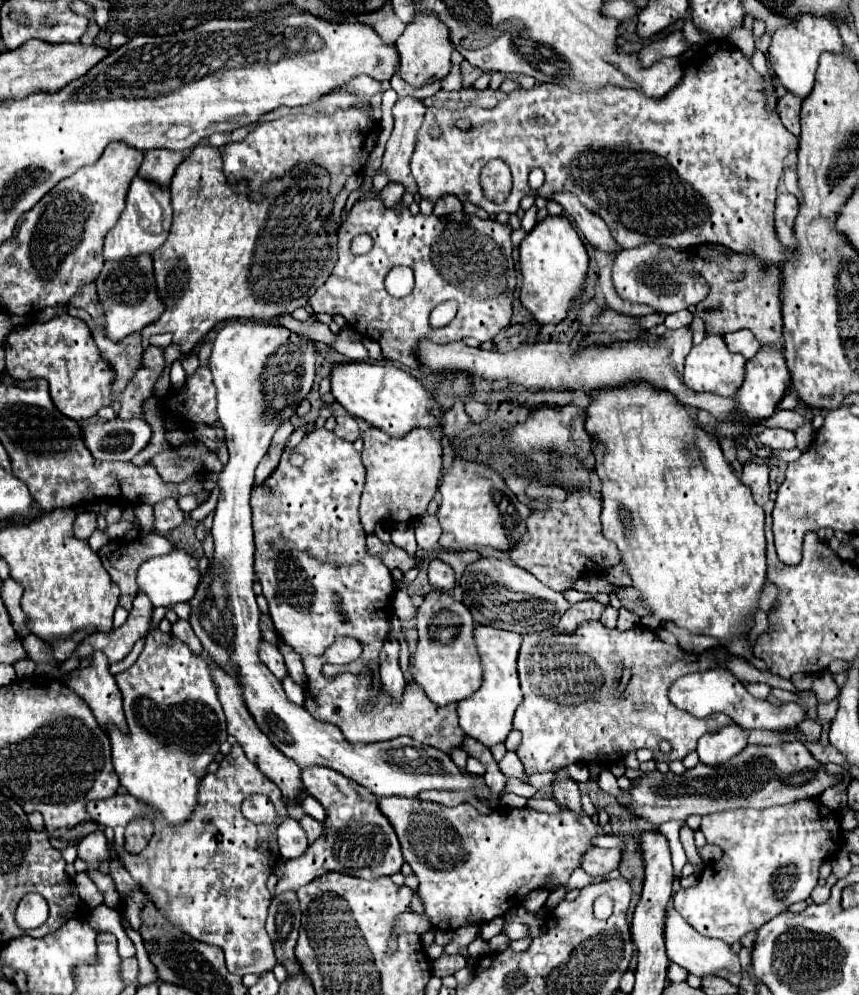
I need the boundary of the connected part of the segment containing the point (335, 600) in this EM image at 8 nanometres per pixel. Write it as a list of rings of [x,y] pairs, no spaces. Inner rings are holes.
[[[324,427],[312,429],[304,435],[300,445],[296,445],[296,451],[306,459],[302,467],[290,465],[288,457],[292,451],[294,449],[286,447],[286,457],[280,459],[278,473],[272,473],[270,479],[266,479],[262,485],[256,485],[258,495],[252,495],[256,575],[262,583],[270,617],[278,635],[298,655],[322,655],[336,641],[336,637],[354,637],[360,641],[364,649],[360,659],[352,665],[324,665],[322,673],[326,677],[334,677],[344,671],[372,675],[366,663],[378,661],[382,643],[388,637],[392,613],[390,599],[396,589],[388,567],[376,555],[366,551],[366,533],[358,517],[366,469],[362,465],[360,453],[352,447],[352,443],[336,437]],[[280,551],[290,557],[280,557]]]

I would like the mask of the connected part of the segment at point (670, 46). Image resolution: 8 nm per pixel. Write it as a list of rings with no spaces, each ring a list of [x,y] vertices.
[[[674,31],[660,41],[652,41],[648,47],[644,47],[638,53],[638,57],[640,57],[642,65],[652,65],[652,63],[660,61],[662,57],[680,57],[682,53],[686,53],[690,49],[692,49],[692,45],[688,45],[684,41],[682,31]]]

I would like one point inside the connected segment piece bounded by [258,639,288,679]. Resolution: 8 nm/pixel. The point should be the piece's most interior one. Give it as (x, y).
(269, 655)

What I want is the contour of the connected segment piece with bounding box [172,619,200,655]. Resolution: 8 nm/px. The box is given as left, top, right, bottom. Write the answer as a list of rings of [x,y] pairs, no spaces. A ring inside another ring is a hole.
[[[178,619],[176,623],[172,623],[172,633],[174,633],[178,639],[182,639],[182,641],[190,647],[192,653],[200,655],[200,649],[198,649],[198,637],[192,633],[192,627],[188,625],[188,621]]]

